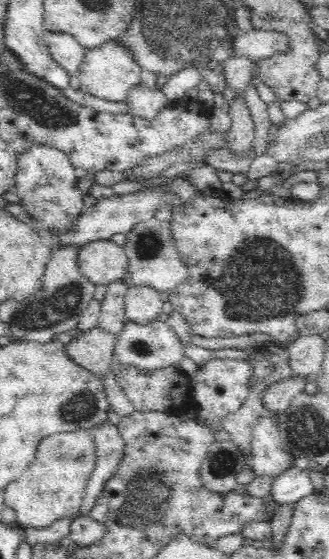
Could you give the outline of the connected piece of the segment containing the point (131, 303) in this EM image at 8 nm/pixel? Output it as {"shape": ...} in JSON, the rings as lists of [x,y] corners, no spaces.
{"shape":[[[129,286],[125,298],[125,313],[129,321],[136,324],[149,324],[158,319],[165,306],[153,286]]]}

